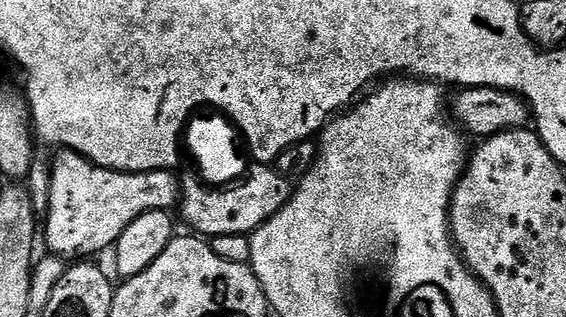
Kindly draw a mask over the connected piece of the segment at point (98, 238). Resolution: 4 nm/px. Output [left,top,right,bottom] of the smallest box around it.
[42,151,181,259]

